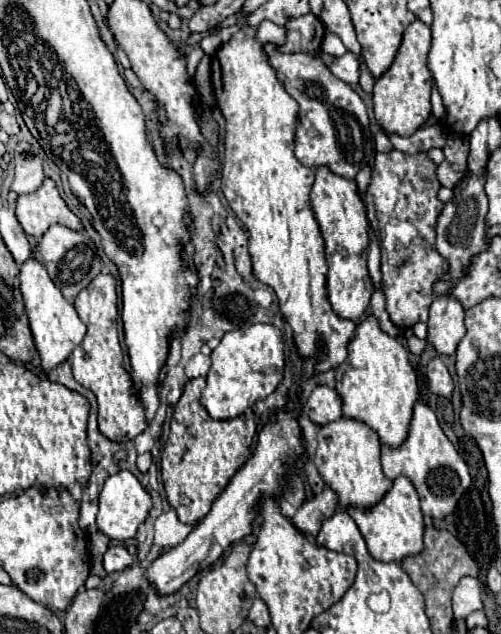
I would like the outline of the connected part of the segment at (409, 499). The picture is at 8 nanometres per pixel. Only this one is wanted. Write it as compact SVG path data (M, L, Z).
M399 477L393 481L393 487L387 491L387 495L371 509L347 509L351 517L355 517L355 523L359 525L359 531L365 537L367 549L373 559L383 563L401 563L409 555L419 555L423 551L423 513L419 507L419 497L413 487L413 483L407 477Z

